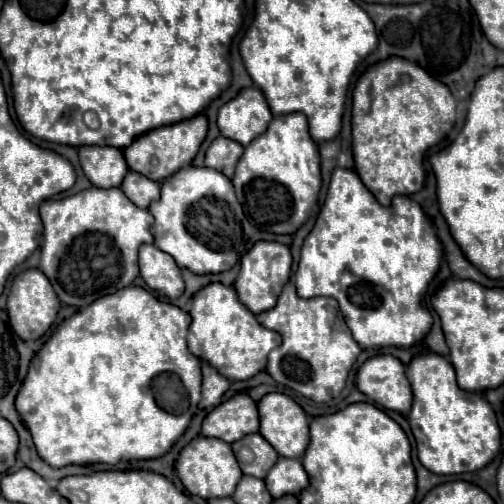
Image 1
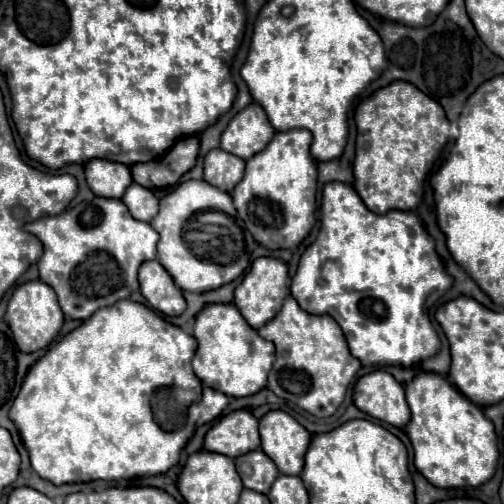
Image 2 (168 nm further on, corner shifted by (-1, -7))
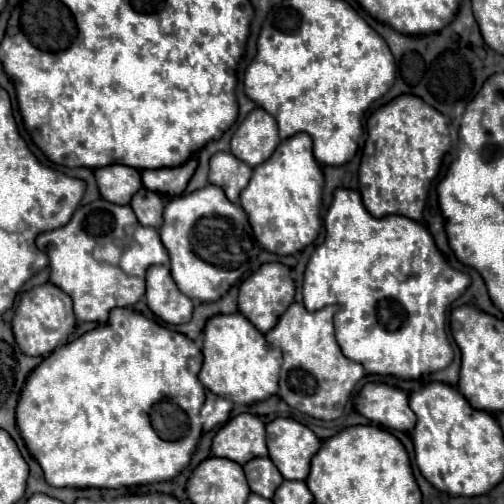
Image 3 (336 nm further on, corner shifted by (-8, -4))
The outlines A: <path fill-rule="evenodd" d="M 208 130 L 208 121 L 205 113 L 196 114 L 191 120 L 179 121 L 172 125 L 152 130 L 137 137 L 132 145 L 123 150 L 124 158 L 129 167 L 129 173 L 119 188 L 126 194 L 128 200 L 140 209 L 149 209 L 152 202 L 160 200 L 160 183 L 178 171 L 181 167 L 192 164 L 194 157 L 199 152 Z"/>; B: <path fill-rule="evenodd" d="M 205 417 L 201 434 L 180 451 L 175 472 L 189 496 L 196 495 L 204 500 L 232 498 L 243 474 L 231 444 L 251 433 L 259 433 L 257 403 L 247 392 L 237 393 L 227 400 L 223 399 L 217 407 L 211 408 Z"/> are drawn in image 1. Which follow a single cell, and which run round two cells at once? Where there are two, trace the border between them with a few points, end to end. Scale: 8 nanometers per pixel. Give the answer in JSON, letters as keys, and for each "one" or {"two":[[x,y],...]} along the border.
{"A":{"two":[[129,170],[140,172],[159,183]]},"B":{"two":[[201,434],[219,438],[230,444]]}}

